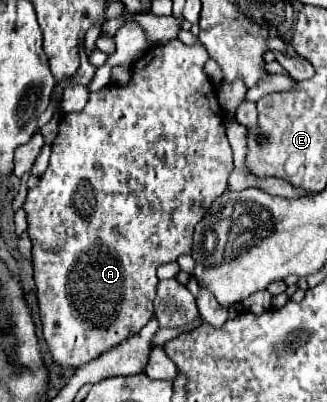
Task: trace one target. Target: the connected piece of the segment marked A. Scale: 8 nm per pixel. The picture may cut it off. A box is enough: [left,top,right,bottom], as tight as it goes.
[24,39,232,369]

